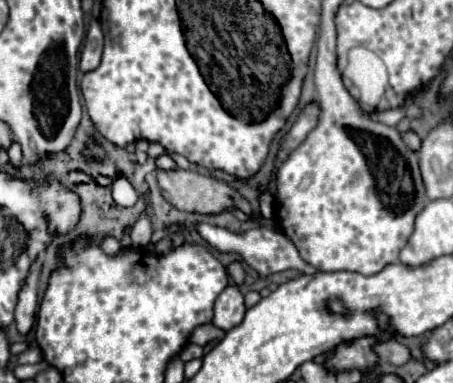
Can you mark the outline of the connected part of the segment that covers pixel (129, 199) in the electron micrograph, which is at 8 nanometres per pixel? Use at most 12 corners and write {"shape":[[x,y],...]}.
{"shape":[[118,173],[112,199],[132,207],[138,199],[132,183]]}

